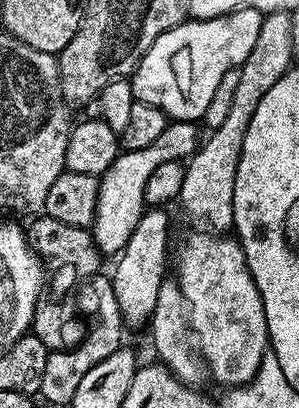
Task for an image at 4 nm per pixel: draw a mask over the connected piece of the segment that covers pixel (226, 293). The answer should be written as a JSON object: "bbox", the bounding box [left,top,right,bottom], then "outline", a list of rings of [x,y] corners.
{"bbox":[175,229,270,388],"outline":[[[205,229],[190,230],[190,235],[177,251],[175,278],[185,298],[187,323],[195,336],[195,347],[207,364],[207,371],[226,388],[242,387],[257,376],[259,365],[266,351],[270,350],[267,313],[263,309],[263,297],[249,272],[247,257],[240,243],[233,237],[222,237]]]}

